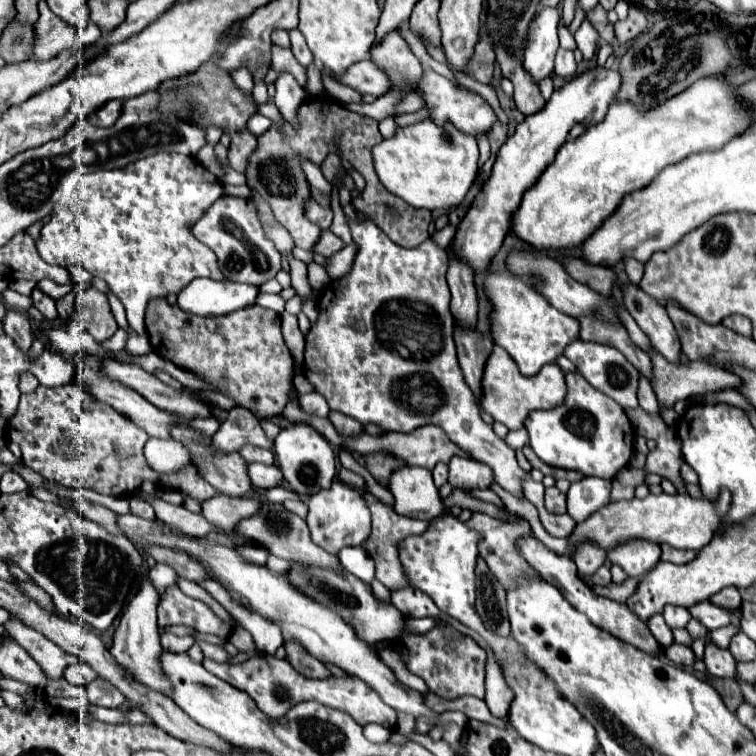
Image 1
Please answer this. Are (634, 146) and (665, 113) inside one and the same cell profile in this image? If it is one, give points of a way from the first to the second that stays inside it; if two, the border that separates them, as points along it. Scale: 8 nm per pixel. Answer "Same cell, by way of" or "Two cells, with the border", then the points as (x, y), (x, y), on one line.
Same cell, by way of (640, 140)

